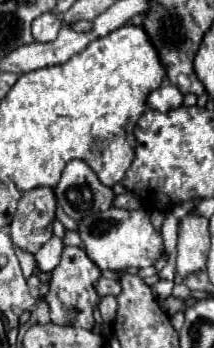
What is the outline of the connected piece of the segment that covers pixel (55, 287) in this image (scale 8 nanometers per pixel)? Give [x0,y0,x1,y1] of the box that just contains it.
[45,246,101,330]

